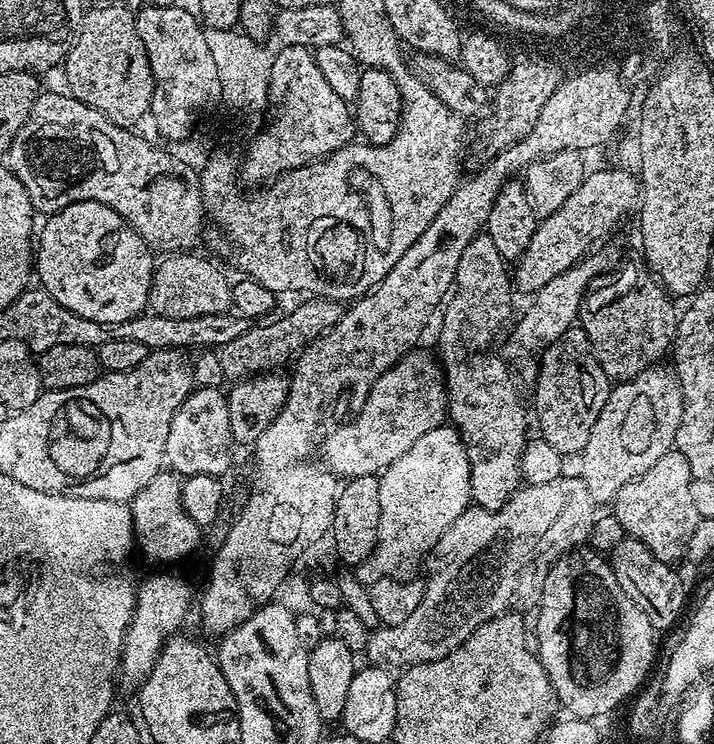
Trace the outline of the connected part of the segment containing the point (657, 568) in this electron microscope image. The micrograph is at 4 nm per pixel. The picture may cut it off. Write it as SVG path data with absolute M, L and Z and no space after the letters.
M625 538L610 553L610 563L614 570L614 578L618 578L618 586L626 590L626 598L650 618L653 628L668 628L680 616L684 608L684 588L680 585L677 569L671 564L654 558L654 554L642 542Z

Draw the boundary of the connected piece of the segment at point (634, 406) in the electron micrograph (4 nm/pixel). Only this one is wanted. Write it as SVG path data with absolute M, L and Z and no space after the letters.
M649 370L633 380L617 383L608 393L608 401L602 414L598 414L598 422L594 422L579 461L578 476L584 481L589 500L597 505L611 505L626 482L638 478L650 470L658 458L673 451L682 418L683 399L675 375L671 371L660 371Z

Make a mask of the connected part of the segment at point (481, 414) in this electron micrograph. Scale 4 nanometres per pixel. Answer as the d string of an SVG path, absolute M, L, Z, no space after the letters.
M486 234L475 236L466 250L462 250L461 261L456 267L456 289L447 301L444 325L440 328L445 360L442 368L449 380L447 419L464 441L471 468L471 499L477 507L490 510L500 509L521 487L524 446L530 436L528 420L515 392L504 381L506 368L499 359L464 365L460 364L460 356L467 354L468 340L474 339L479 332L494 331L511 314L514 288L504 268L506 262L502 254L498 254L494 238Z

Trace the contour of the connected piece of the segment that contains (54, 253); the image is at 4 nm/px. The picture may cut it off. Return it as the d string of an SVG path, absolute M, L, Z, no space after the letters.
M79 201L49 215L43 222L44 229L38 232L40 245L37 243L34 248L34 272L36 276L40 275L39 283L44 291L49 292L59 304L66 306L66 310L74 310L74 314L82 314L82 318L90 318L101 326L126 322L145 311L154 260L150 258L152 256L148 245L141 241L127 220L106 205Z

